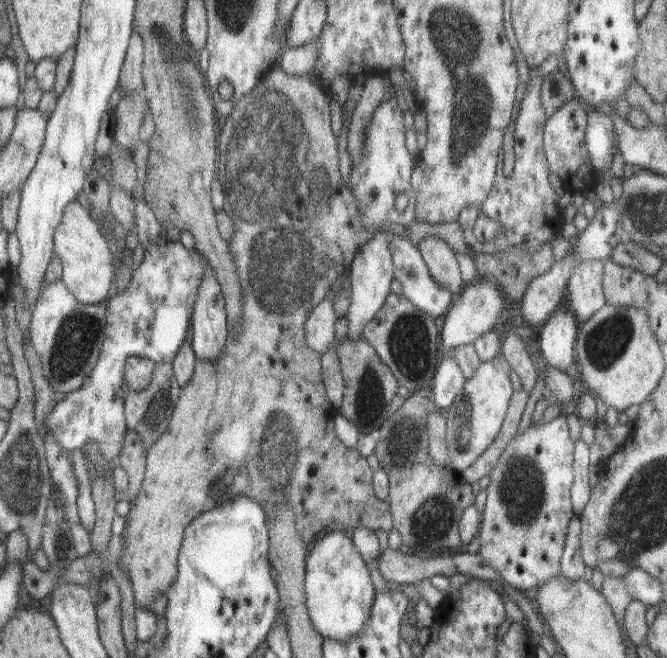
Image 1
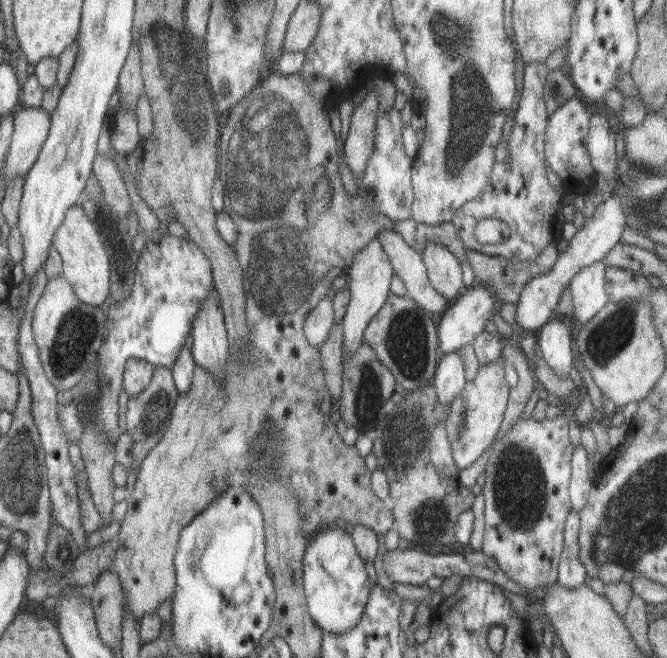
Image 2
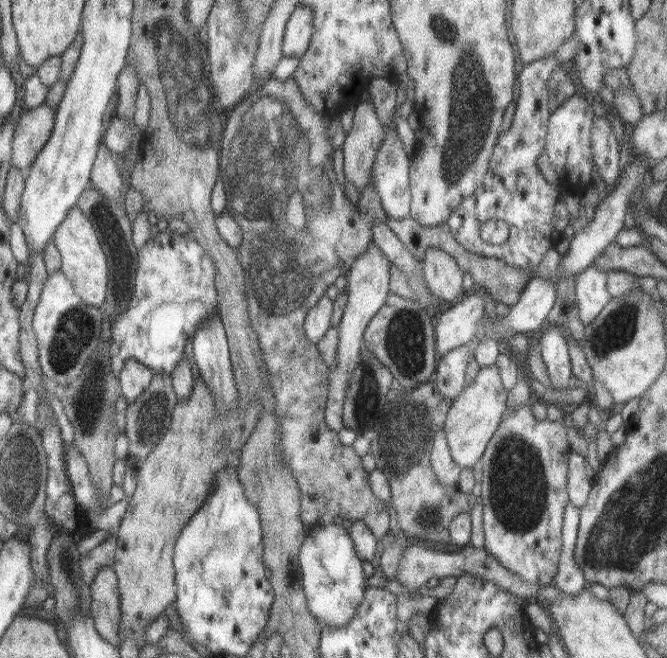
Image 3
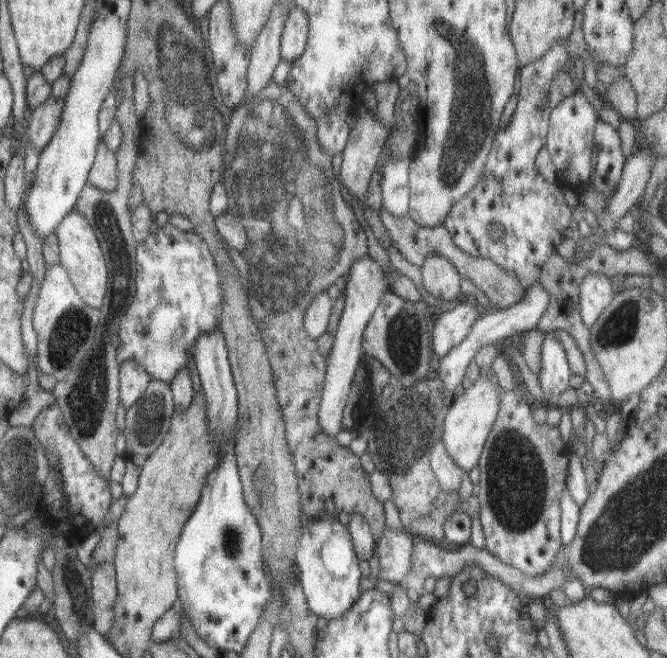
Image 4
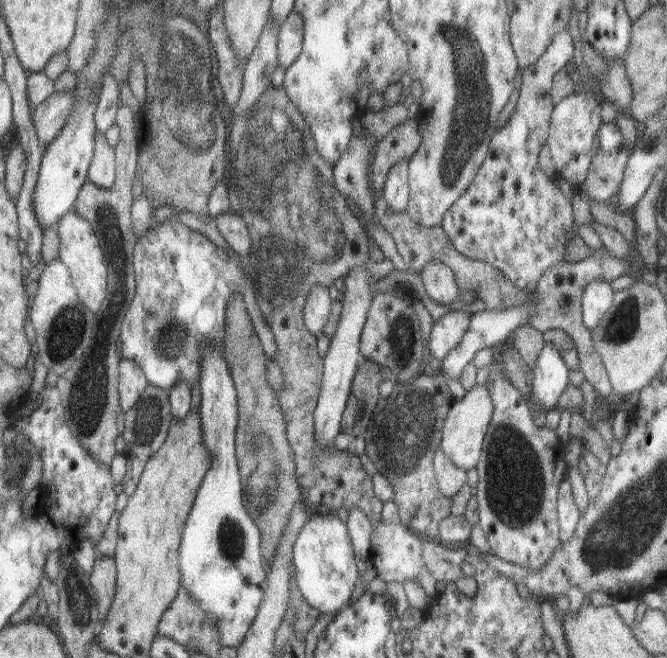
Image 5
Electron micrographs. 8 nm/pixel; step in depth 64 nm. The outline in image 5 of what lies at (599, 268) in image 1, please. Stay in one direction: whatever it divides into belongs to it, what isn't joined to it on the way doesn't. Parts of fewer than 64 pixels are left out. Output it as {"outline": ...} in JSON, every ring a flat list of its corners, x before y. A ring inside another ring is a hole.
{"outline":[[591,280,583,290,581,308,583,308,583,324,587,330,593,330,605,316,605,312,609,312,609,308,613,306,615,294,609,284,611,282,605,280]]}

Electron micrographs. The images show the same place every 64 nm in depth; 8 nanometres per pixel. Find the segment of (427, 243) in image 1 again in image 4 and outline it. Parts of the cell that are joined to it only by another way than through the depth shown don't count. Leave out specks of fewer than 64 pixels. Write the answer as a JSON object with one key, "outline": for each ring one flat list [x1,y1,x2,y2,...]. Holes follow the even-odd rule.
{"outline":[[429,252,419,270,421,270,421,288,433,298,451,302,461,296,461,274,443,256]]}

